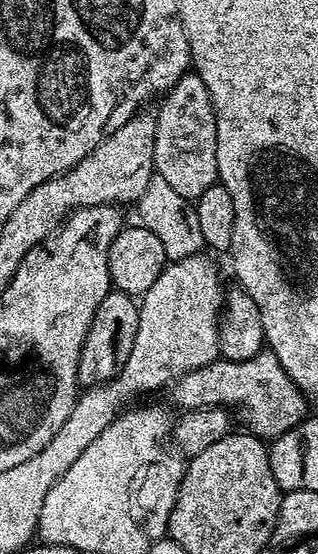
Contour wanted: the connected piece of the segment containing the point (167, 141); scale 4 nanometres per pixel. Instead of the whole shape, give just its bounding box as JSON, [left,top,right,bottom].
[153,70,218,202]

